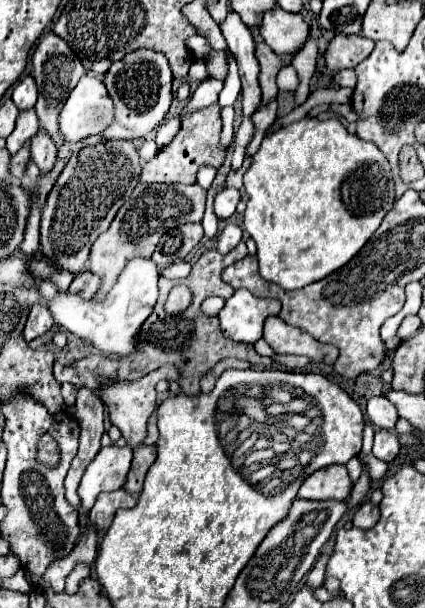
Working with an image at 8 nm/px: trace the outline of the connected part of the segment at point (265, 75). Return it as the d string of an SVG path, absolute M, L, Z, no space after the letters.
M256 42L256 58L258 58L258 62L260 62L260 76L258 76L258 80L260 80L260 88L262 88L262 100L260 100L260 106L266 106L268 102L272 102L272 100L276 98L276 94L278 94L276 74L278 74L278 70L280 70L282 66L290 64L290 58L292 58L292 56L294 56L294 54L290 54L290 56L278 56L278 54L274 54L264 42Z

